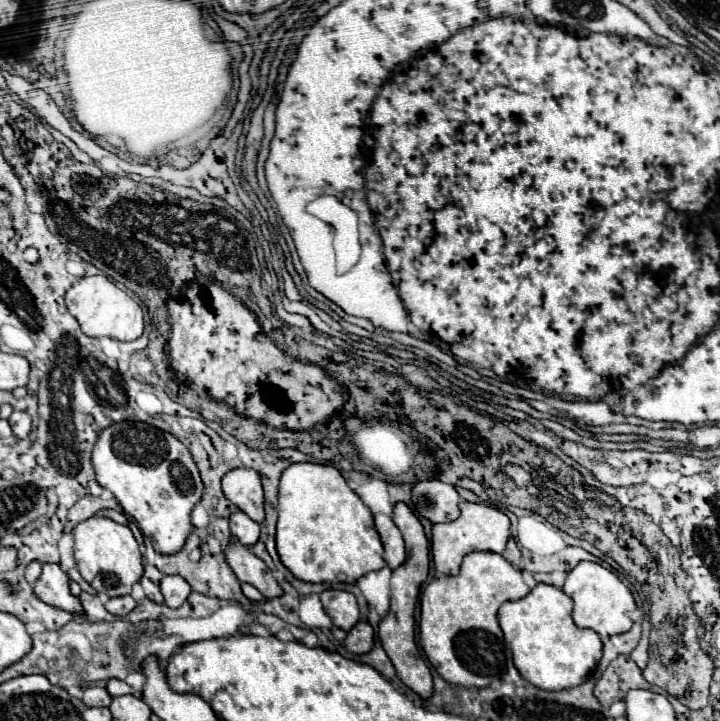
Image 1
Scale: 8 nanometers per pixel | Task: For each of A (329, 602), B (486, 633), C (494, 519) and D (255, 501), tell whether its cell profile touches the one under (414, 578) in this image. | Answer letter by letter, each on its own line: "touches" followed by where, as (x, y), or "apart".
A: apart
B: touches (422, 654)
C: touches (430, 550)
D: apart

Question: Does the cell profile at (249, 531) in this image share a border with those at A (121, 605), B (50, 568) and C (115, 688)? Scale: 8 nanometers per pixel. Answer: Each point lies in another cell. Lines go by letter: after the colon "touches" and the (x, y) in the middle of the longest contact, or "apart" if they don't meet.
A: apart
B: apart
C: apart

